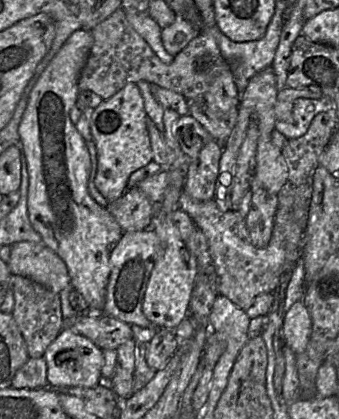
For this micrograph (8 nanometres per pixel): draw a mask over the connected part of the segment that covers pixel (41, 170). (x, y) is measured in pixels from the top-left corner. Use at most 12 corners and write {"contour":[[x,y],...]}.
{"contour":[[77,30],[18,129],[27,207],[90,313],[123,231],[89,193],[70,118],[93,42]]}

